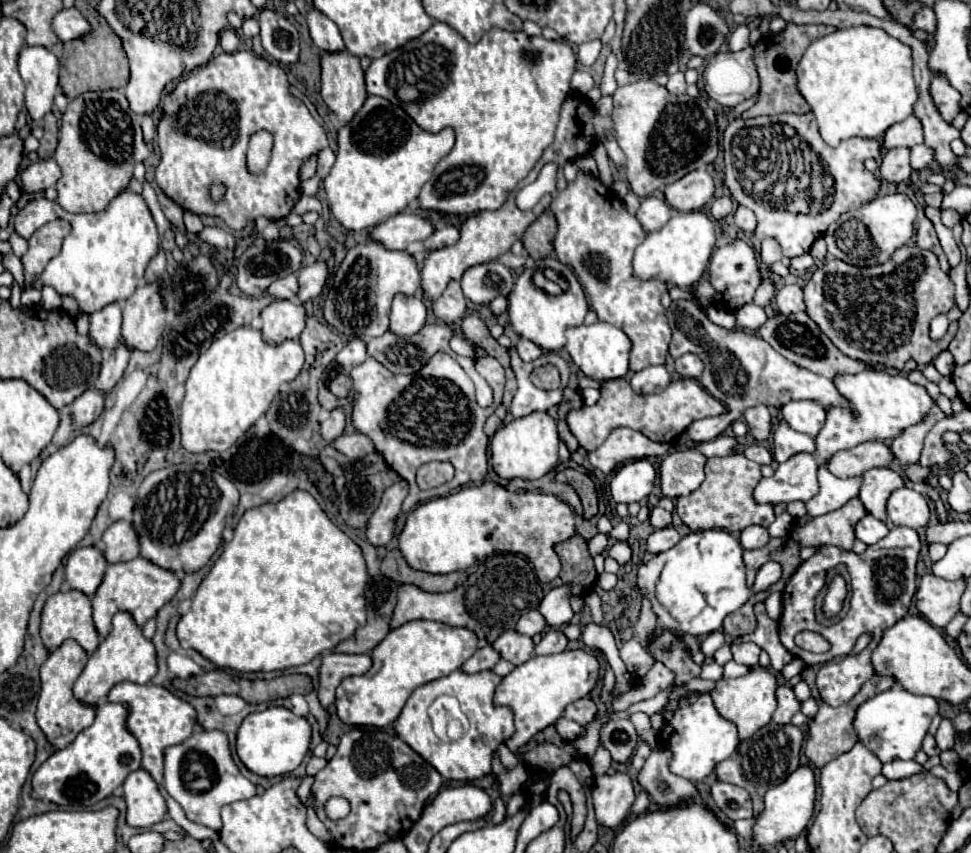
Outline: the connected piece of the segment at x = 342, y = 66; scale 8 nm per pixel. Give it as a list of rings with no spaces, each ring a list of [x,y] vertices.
[[[348,50],[340,52],[322,52],[322,100],[342,122],[362,108],[366,100],[364,70],[360,58]]]

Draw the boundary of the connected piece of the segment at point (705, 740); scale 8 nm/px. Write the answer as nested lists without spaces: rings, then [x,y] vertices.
[[[700,694],[696,702],[678,708],[668,720],[672,734],[666,742],[670,750],[670,770],[690,782],[702,782],[718,762],[726,760],[738,746],[738,732],[732,722],[726,722],[712,704],[710,694]]]

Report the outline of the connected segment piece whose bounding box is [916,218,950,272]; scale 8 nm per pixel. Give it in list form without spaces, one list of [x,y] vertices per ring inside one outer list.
[[[922,218],[922,220],[918,222],[916,244],[918,244],[920,248],[932,250],[932,252],[938,256],[938,260],[940,260],[940,268],[942,268],[944,272],[950,270],[950,266],[948,266],[948,262],[946,262],[946,256],[944,256],[944,252],[942,252],[942,248],[940,248],[940,242],[938,242],[938,238],[936,238],[934,226],[932,226],[932,222],[930,222],[928,218]]]

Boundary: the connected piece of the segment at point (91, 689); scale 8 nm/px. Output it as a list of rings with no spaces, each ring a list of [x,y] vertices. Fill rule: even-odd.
[[[118,612],[112,618],[112,632],[106,636],[106,640],[100,642],[96,652],[88,658],[80,678],[74,682],[74,698],[86,706],[98,706],[108,696],[114,684],[126,680],[134,684],[148,684],[154,674],[156,674],[156,652],[152,642],[142,636],[140,628],[134,624],[130,614]]]

